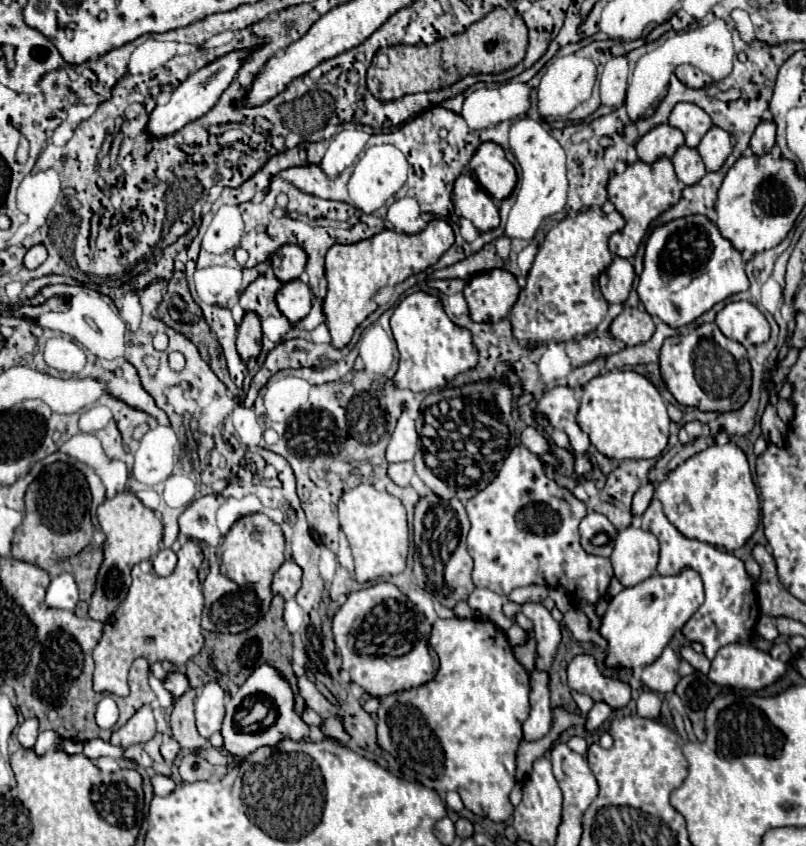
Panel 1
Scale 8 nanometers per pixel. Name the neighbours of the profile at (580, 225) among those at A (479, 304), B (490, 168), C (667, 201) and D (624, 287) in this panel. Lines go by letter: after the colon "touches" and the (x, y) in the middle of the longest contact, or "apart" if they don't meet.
A: touches (514, 304)
B: apart
C: touches (615, 232)
D: touches (598, 281)

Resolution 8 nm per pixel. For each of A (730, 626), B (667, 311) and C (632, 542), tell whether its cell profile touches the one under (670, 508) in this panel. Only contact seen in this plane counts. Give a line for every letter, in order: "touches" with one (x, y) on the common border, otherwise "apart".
A: touches (683, 534)
B: apart
C: apart

